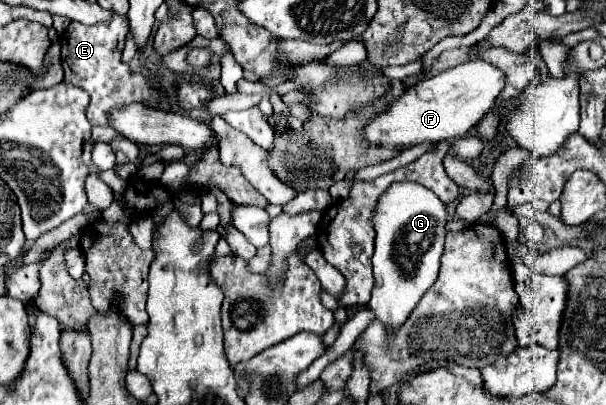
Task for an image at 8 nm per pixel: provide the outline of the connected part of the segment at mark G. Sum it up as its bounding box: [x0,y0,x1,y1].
[369,182,447,330]

